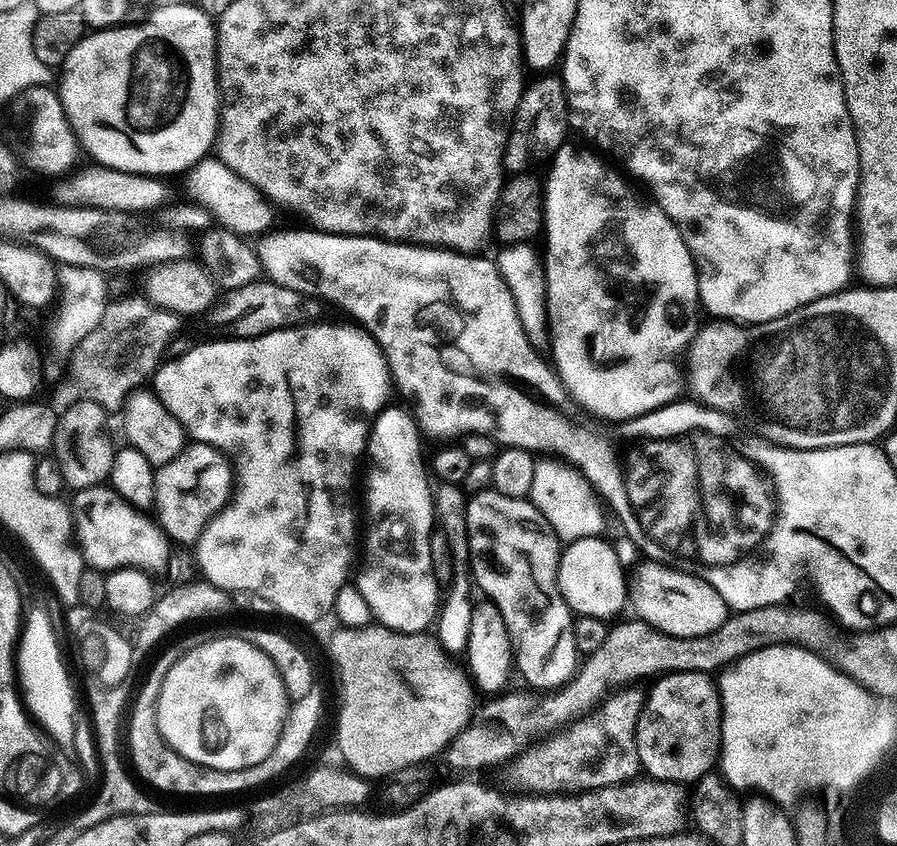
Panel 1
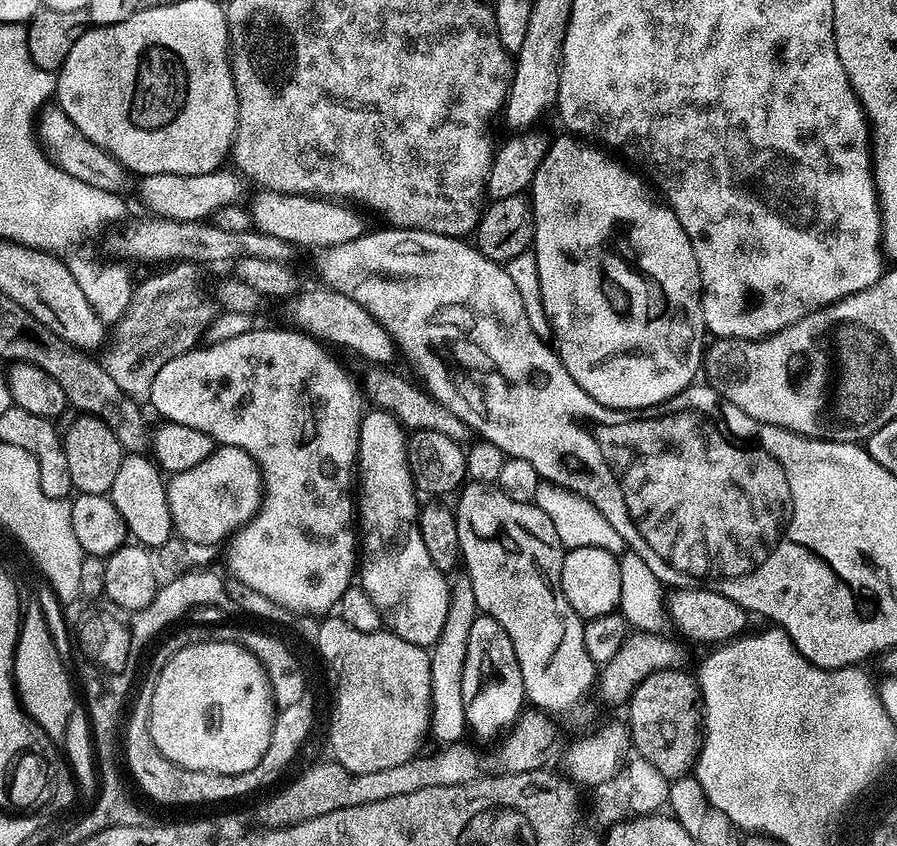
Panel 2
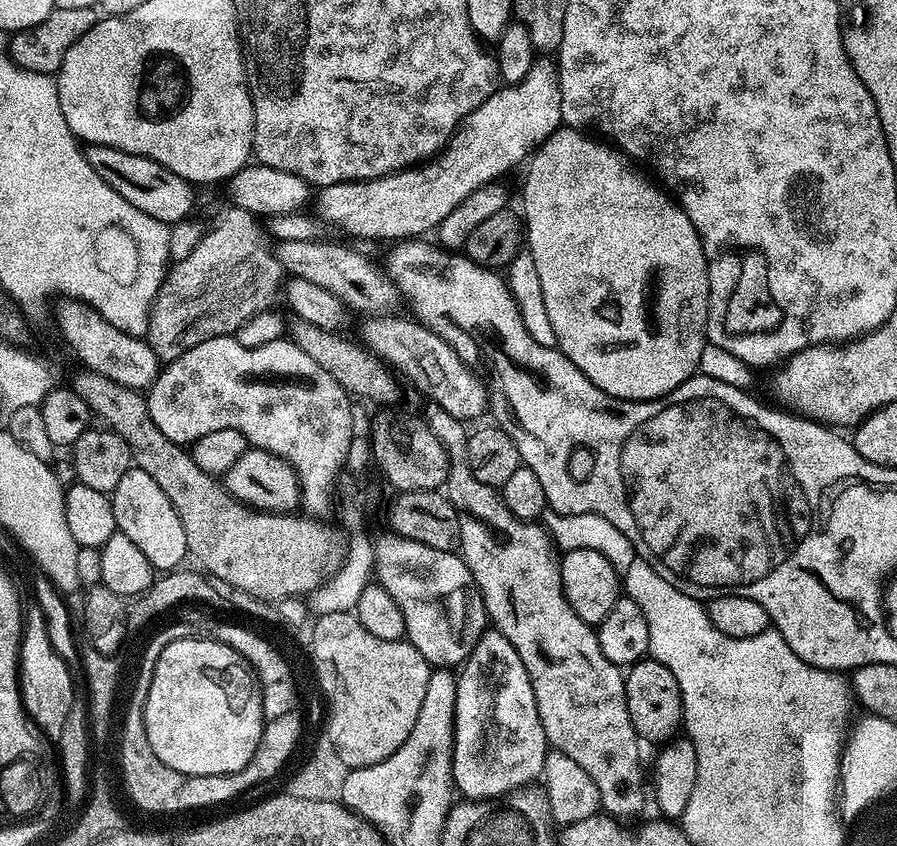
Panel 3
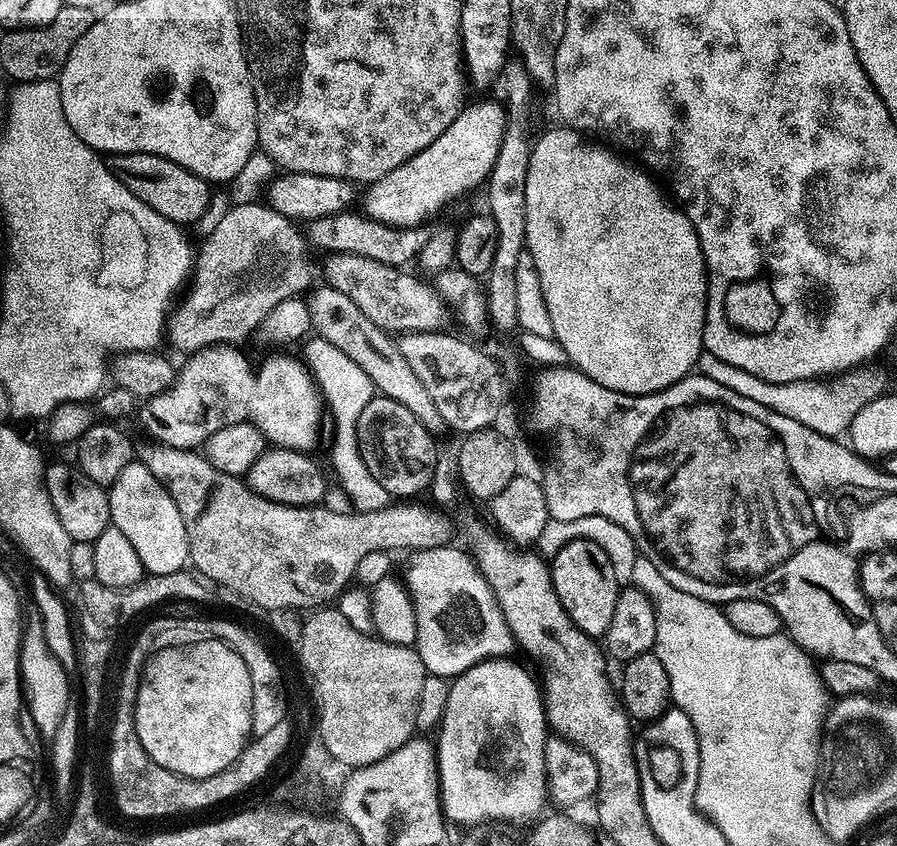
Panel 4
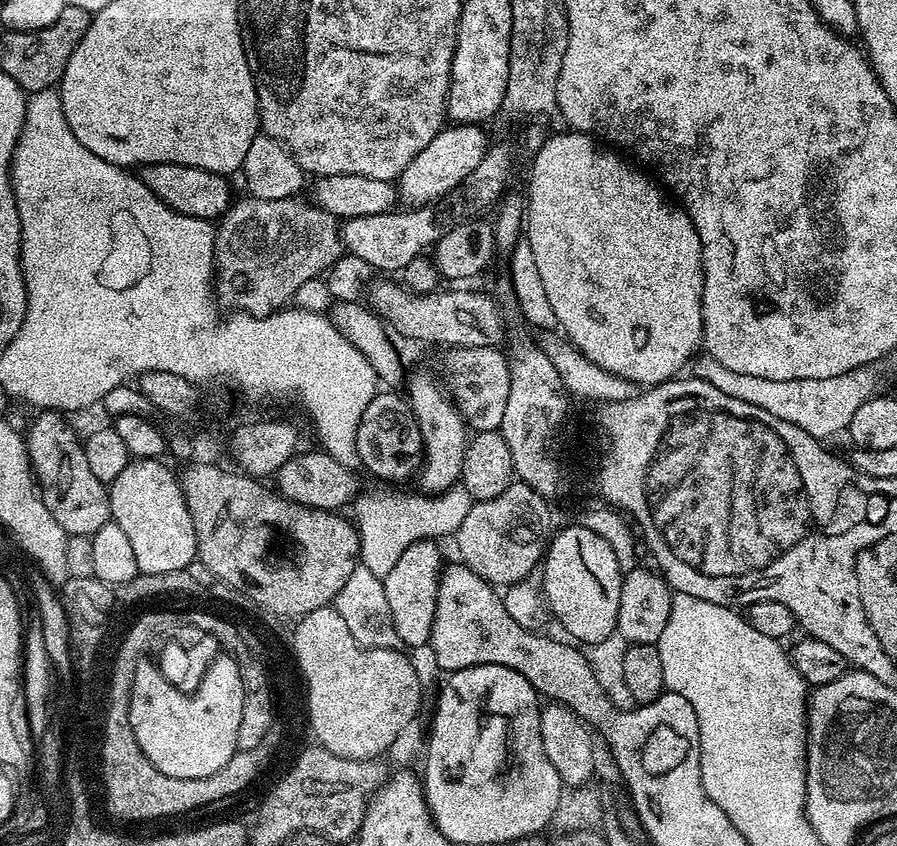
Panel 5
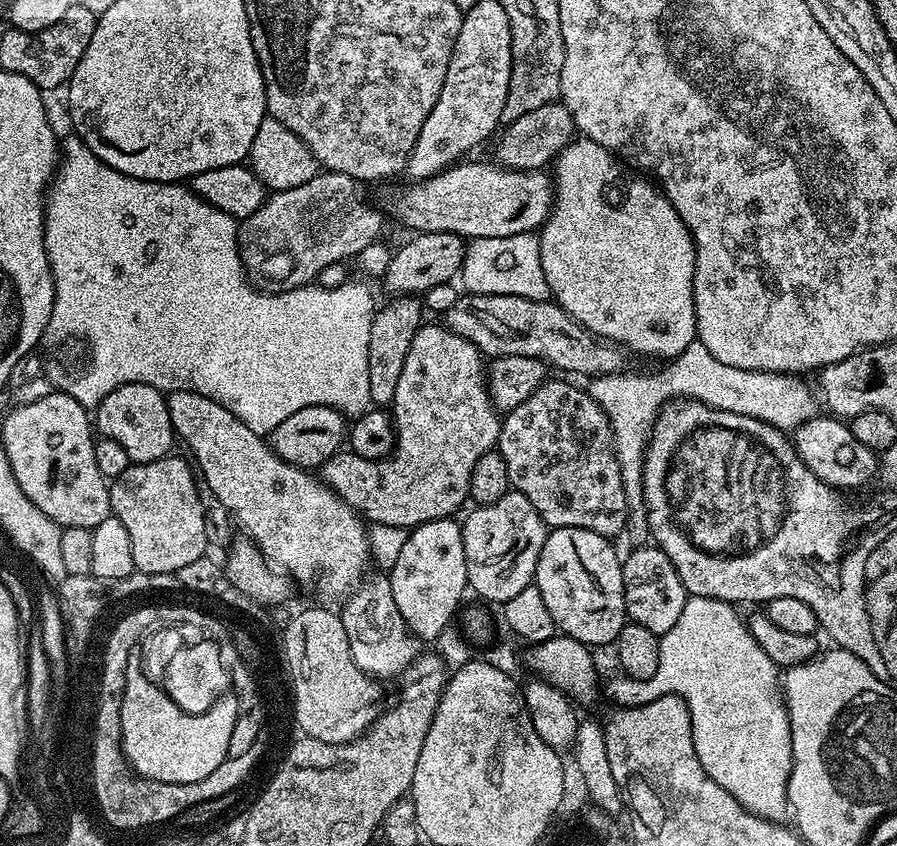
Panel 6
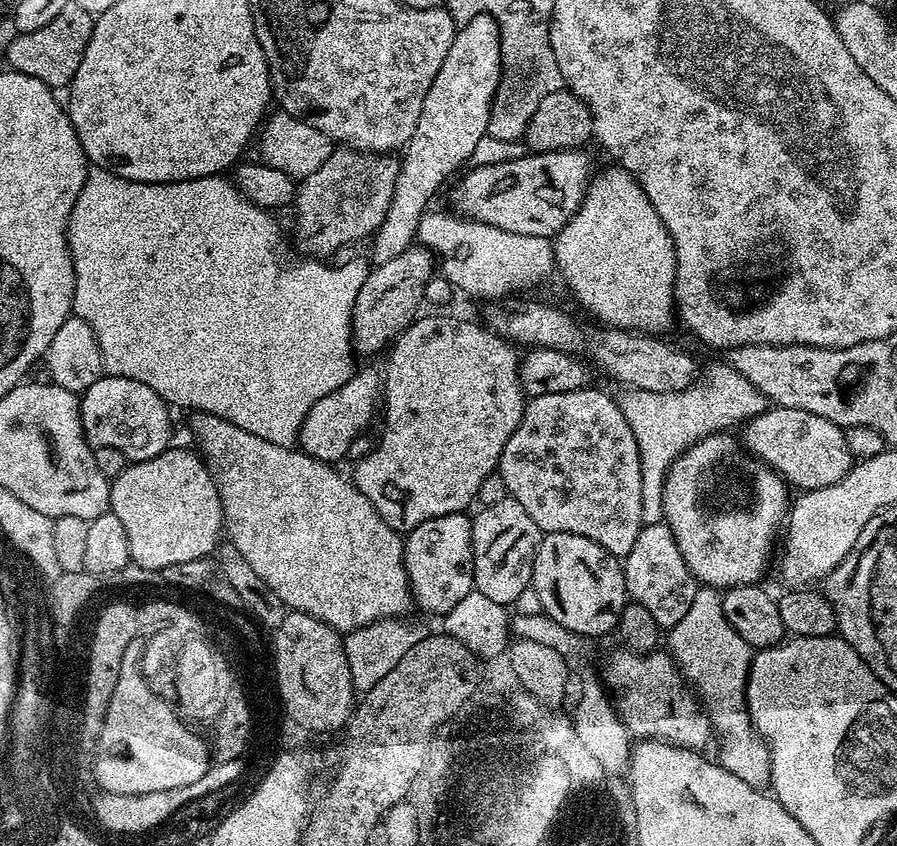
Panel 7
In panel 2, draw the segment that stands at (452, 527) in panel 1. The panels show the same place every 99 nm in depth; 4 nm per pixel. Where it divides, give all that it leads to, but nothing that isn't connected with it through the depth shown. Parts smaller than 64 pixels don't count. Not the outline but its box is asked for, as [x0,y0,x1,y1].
[430,574,478,746]

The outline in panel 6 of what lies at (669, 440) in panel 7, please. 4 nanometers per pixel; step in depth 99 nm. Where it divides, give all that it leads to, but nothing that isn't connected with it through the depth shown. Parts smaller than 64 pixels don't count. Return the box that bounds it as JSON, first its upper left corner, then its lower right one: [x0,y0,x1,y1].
[586,340,818,548]

